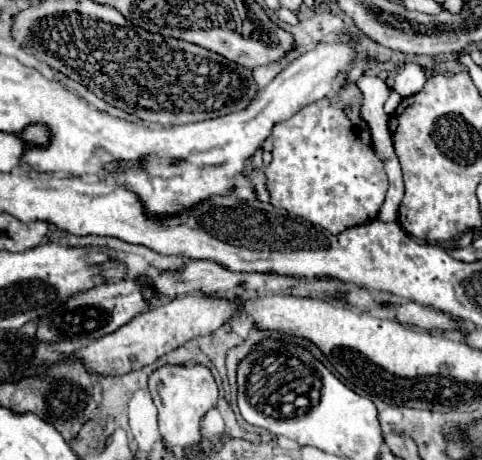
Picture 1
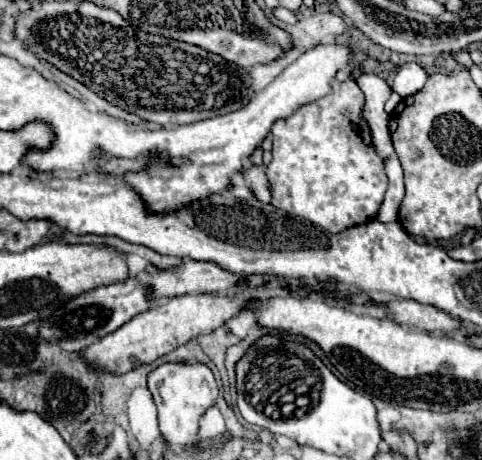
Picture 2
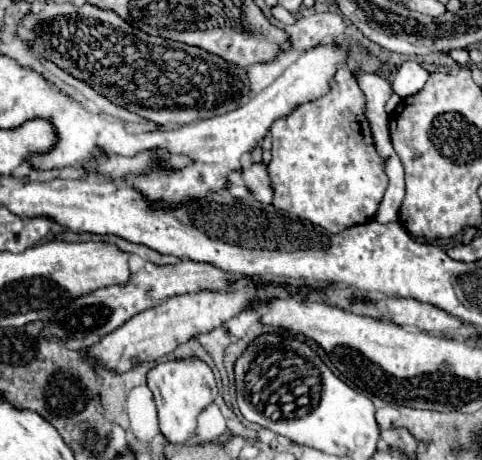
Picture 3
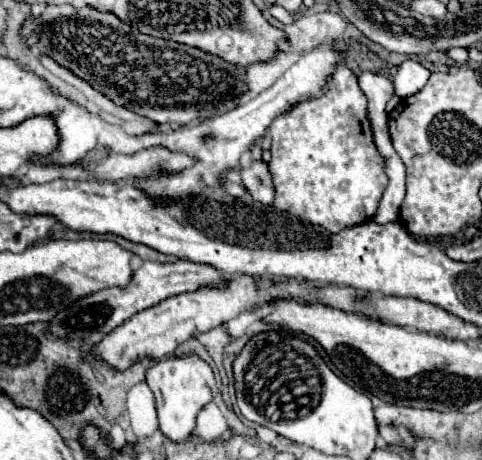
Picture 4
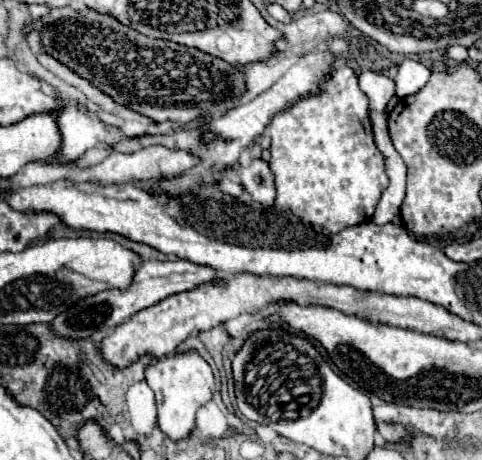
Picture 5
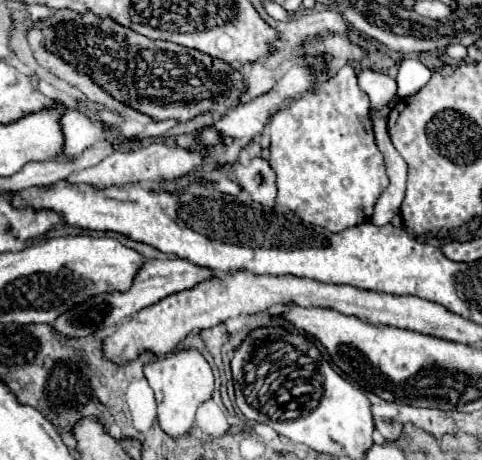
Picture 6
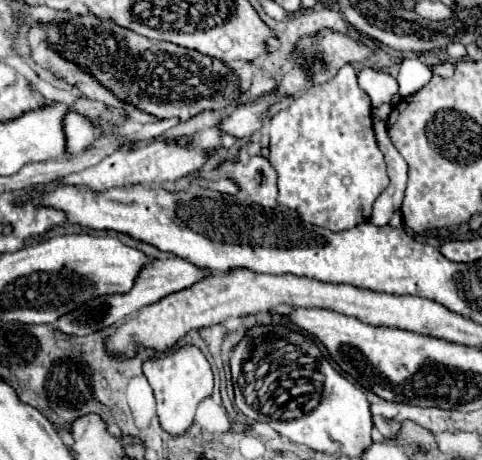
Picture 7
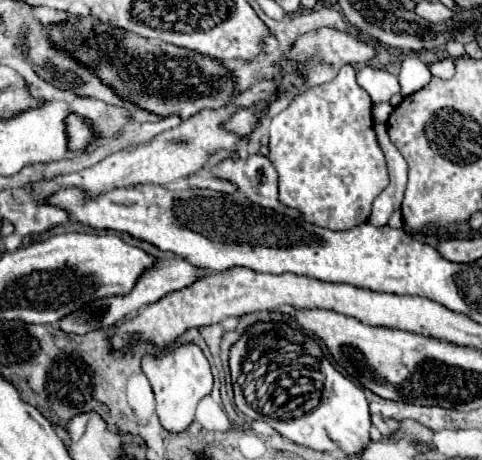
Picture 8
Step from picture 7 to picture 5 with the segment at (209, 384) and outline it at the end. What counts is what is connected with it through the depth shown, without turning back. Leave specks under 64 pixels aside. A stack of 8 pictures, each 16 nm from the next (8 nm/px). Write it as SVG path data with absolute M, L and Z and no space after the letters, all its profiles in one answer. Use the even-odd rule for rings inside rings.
M188 350L180 354L176 352L158 358L154 364L146 366L146 382L156 394L160 430L168 434L172 440L180 440L190 434L190 430L194 428L194 416L198 406L208 402L216 392L212 368L196 350Z

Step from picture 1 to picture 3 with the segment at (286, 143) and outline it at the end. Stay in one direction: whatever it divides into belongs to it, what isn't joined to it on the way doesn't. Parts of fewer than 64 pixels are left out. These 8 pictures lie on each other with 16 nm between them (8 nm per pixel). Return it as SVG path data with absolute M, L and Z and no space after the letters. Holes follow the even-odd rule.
M344 66L340 68L340 72L336 72L336 80L332 80L328 96L310 100L308 104L300 104L296 112L290 112L288 116L276 120L270 128L270 134L272 160L268 164L268 172L274 188L274 208L292 212L294 216L318 224L332 234L372 220L388 186L388 176L384 172L384 160L380 160L380 154L376 152L376 146L372 142L370 124L364 116L364 92L360 92L356 76L350 68Z

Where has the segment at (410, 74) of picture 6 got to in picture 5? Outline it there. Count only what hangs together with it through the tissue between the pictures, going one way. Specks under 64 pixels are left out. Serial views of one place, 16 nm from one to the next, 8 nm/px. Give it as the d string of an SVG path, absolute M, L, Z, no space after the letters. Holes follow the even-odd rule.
M408 58L406 62L402 62L398 66L398 74L394 78L396 82L396 96L398 98L406 98L416 94L422 86L426 86L426 82L430 80L430 70L414 58Z

